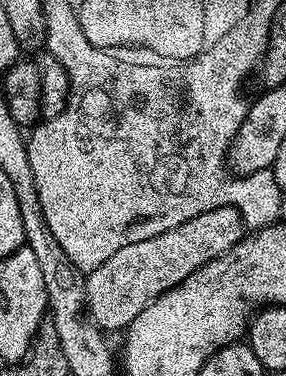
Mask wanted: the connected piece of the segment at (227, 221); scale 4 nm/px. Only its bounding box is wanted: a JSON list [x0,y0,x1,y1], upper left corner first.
[86,207,243,333]

